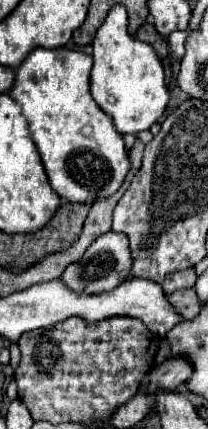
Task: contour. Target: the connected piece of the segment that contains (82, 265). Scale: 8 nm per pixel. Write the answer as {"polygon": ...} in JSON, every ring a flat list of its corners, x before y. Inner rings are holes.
{"polygon":[[106,232,100,238,96,238,92,246,88,246,88,250,78,262,66,266,60,278,64,278,64,284,70,290,86,292,86,294,104,294,120,286,120,282,126,280,126,274,130,276,130,268,132,268,132,258,128,248,128,238,120,232]]}

